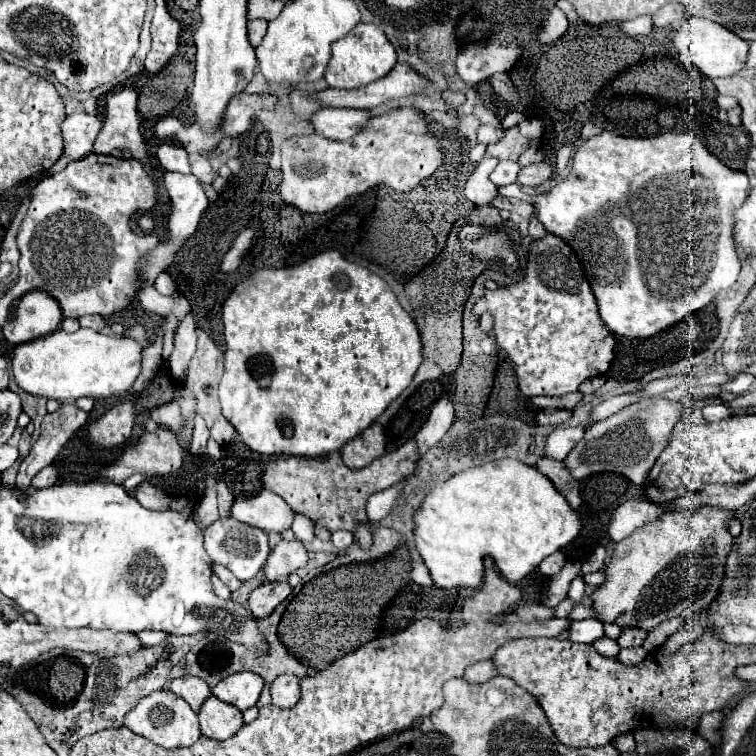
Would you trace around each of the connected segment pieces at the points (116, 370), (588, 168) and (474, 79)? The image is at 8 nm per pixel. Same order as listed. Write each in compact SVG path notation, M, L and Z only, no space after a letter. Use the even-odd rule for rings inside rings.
M80 328L72 334L56 330L42 338L14 346L12 374L16 384L32 394L54 398L58 402L82 396L108 398L128 392L140 374L142 344L130 336L106 336L92 328Z
M602 132L594 138L590 138L576 152L572 170L562 182L558 182L554 188L550 188L546 192L528 196L528 202L534 206L538 222L546 228L546 232L562 238L574 250L576 258L584 266L584 272L590 282L592 294L596 298L598 314L600 314L602 322L610 330L614 330L616 336L648 338L648 336L658 334L660 330L672 326L674 322L680 322L686 314L704 308L706 304L710 304L716 298L718 292L728 290L736 282L736 278L740 274L740 258L738 258L738 250L734 244L734 222L736 222L734 210L738 206L742 206L742 202L748 198L748 192L750 192L748 176L744 172L736 172L736 170L730 170L728 166L724 166L688 132L664 132L664 134L652 136L652 138L624 138L624 136L616 136L612 132Z
M488 43L488 46L469 44L458 52L457 73L468 86L474 86L496 72L510 70L518 60L520 52L522 48L518 44L508 46L496 46L494 43Z

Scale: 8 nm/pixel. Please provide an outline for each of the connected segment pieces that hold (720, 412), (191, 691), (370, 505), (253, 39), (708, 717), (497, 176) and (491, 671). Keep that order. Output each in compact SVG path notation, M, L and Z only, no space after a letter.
M706 404L702 408L702 414L704 416L712 416L712 420L722 420L722 418L728 418L730 416L730 408L726 404Z
M182 676L182 678L172 680L172 682L168 684L168 690L174 692L176 696L184 698L194 712L200 710L202 702L204 702L208 696L212 696L212 692L210 692L210 688L206 686L206 682L202 682L202 678L194 678L194 676Z
M402 482L392 486L390 490L382 490L382 492L374 494L374 496L370 496L368 502L366 502L368 520L372 520L372 522L382 520L394 508L394 502L400 498L400 492L402 492Z
M252 20L252 22L248 22L248 40L250 40L250 44L256 48L260 42L262 42L262 38L264 38L264 34L266 34L266 20Z
M710 712L710 714L704 714L696 724L700 736L706 738L714 748L720 746L720 720L722 718L724 718L722 712Z
M502 160L502 162L498 162L498 166L490 172L490 180L492 180L496 186L514 184L514 182L516 182L516 178L518 178L518 172L520 172L518 162Z
M484 660L484 662L478 662L478 664L472 664L464 670L462 678L468 680L468 682L474 682L474 684L480 684L480 682L486 682L490 678L496 676L496 666L490 662L490 660Z

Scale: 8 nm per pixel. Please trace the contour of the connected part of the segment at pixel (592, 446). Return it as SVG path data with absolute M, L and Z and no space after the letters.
M648 398L636 404L630 404L616 412L614 416L592 424L584 438L572 448L572 452L564 458L566 468L574 480L598 472L616 472L626 476L634 484L642 484L650 468L654 466L658 454L664 450L670 440L670 430L678 424L682 414L682 404L664 398Z

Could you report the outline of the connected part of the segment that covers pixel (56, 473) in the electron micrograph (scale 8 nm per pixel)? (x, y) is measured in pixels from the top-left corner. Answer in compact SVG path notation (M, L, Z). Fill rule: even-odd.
M50 464L46 468L42 468L34 478L32 478L32 486L38 486L38 488L46 488L46 486L54 486L60 478L60 470Z

